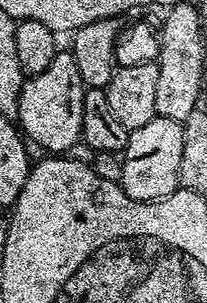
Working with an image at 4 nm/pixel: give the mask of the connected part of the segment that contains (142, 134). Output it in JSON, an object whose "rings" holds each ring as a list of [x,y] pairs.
{"rings":[[[155,117],[146,127],[131,130],[122,154],[118,183],[135,201],[157,201],[170,195],[180,185],[183,124],[174,119]]]}

